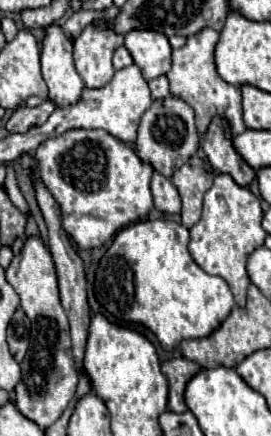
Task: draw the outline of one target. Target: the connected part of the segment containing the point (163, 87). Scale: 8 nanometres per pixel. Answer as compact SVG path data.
M160 75L160 77L152 79L150 81L150 91L152 91L152 99L164 99L166 95L170 95L168 77L166 75Z

